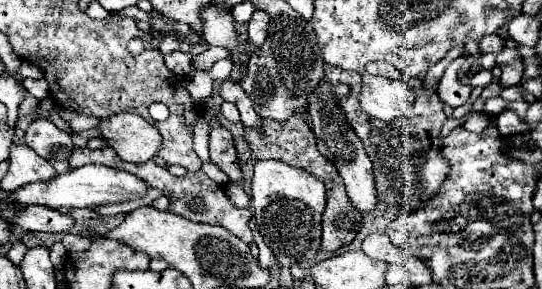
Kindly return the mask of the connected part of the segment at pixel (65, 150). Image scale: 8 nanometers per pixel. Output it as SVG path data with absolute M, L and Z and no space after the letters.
M35 119L25 131L25 143L47 161L63 161L73 151L73 137L57 129L49 119Z

